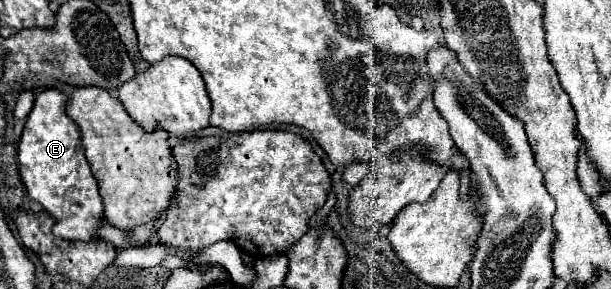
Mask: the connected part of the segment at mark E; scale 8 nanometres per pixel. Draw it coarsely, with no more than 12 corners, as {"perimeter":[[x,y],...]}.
{"perimeter":[[36,96],[18,144],[28,196],[54,236],[96,240],[102,198],[66,114]]}

